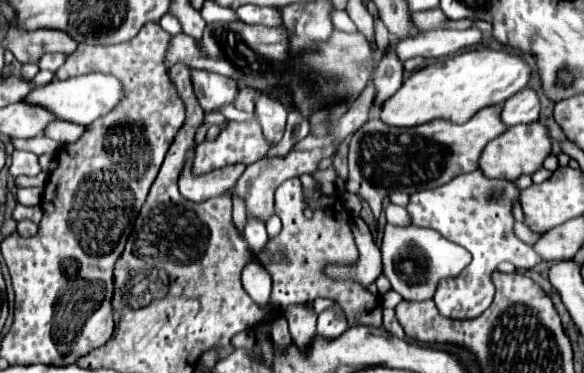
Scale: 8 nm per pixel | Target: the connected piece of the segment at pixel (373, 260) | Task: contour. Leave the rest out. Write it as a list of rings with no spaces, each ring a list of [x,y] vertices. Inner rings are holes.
[[[361,218],[351,220],[351,230],[353,230],[359,254],[361,254],[359,262],[349,268],[327,266],[327,274],[329,276],[345,276],[345,278],[355,276],[355,280],[359,280],[363,286],[369,286],[377,276],[381,276],[381,254],[371,236],[369,226]]]

